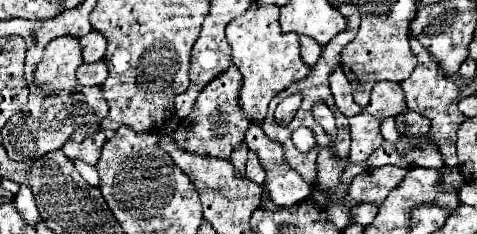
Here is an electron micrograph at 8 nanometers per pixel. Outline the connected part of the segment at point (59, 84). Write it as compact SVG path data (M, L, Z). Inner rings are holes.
M59 37L45 47L35 79L43 91L71 91L77 87L75 71L81 65L81 47L75 37Z

